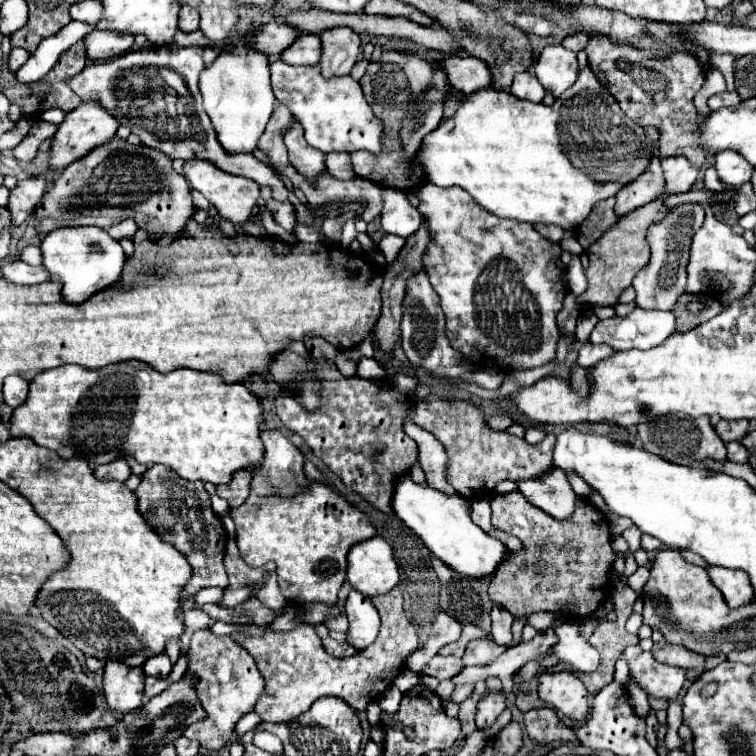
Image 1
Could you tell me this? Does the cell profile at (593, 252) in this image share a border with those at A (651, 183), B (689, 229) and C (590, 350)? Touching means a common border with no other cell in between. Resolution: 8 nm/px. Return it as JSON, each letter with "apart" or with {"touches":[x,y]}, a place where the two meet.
{"A":{"touches":[639,207]},"B":{"touches":[649,245]},"C":"apart"}

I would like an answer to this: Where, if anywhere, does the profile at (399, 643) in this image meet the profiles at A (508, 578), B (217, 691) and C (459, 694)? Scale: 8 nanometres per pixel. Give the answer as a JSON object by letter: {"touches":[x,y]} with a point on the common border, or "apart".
{"A":"apart","B":{"touches":[255,664]},"C":"apart"}

